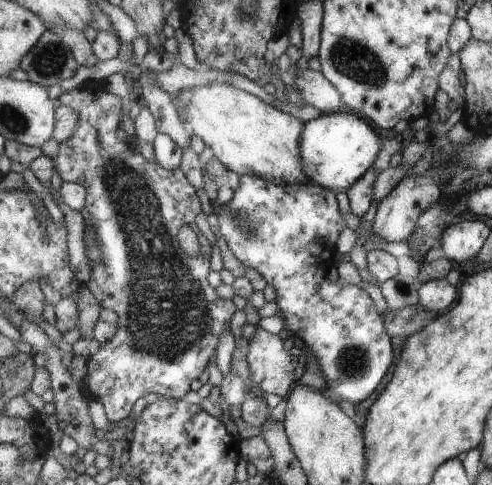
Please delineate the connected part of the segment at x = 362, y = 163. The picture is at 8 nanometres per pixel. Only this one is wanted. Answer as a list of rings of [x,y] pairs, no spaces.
[[[326,112],[306,121],[302,134],[301,154],[310,181],[328,190],[347,191],[370,166],[382,150],[378,132],[355,113]]]

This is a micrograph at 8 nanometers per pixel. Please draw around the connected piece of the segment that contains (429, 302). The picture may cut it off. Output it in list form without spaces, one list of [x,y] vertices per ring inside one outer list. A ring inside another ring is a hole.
[[[444,279],[429,280],[418,287],[419,303],[428,310],[440,312],[448,308],[452,302],[458,298],[456,285],[452,286],[450,282]]]

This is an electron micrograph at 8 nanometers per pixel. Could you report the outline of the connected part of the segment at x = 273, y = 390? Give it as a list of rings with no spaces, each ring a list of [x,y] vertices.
[[[257,327],[249,339],[246,360],[252,381],[260,390],[286,399],[292,390],[294,368],[290,351],[279,335]]]

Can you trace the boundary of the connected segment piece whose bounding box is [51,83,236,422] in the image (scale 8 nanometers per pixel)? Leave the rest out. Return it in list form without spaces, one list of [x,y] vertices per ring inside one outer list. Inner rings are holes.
[[[104,83],[94,84],[94,90],[90,88],[77,87],[75,90],[64,91],[59,97],[62,105],[70,106],[78,116],[78,126],[76,126],[76,132],[72,134],[72,138],[61,142],[58,148],[58,154],[54,156],[52,162],[54,164],[54,170],[60,174],[62,180],[76,182],[83,184],[86,189],[86,202],[84,208],[80,210],[85,224],[88,228],[97,231],[98,239],[101,240],[103,257],[100,264],[89,264],[92,273],[90,274],[90,280],[84,286],[94,294],[96,300],[98,300],[101,308],[109,308],[116,312],[118,316],[117,331],[114,338],[111,338],[108,342],[104,342],[99,347],[99,351],[93,356],[85,358],[83,363],[84,372],[82,377],[84,379],[85,386],[89,390],[90,398],[100,400],[104,405],[106,416],[110,422],[120,422],[124,418],[128,417],[132,413],[132,406],[134,402],[141,396],[146,396],[154,392],[159,394],[160,397],[181,399],[184,398],[184,394],[190,390],[190,384],[200,376],[200,372],[208,366],[210,358],[216,354],[216,348],[220,344],[220,336],[230,329],[230,320],[236,312],[236,306],[229,300],[223,300],[216,294],[215,288],[212,288],[206,280],[206,276],[210,274],[210,256],[211,245],[208,242],[203,242],[198,256],[188,256],[180,244],[178,244],[178,230],[182,226],[194,227],[196,222],[196,216],[200,214],[200,201],[198,198],[197,190],[186,180],[184,172],[180,170],[180,167],[176,170],[164,170],[160,164],[156,161],[150,162],[141,152],[136,152],[135,148],[130,148],[126,141],[120,140],[118,136],[118,122],[120,122],[120,106],[116,106],[114,102],[120,102],[120,96],[114,96],[114,94],[106,92],[104,89]]]

